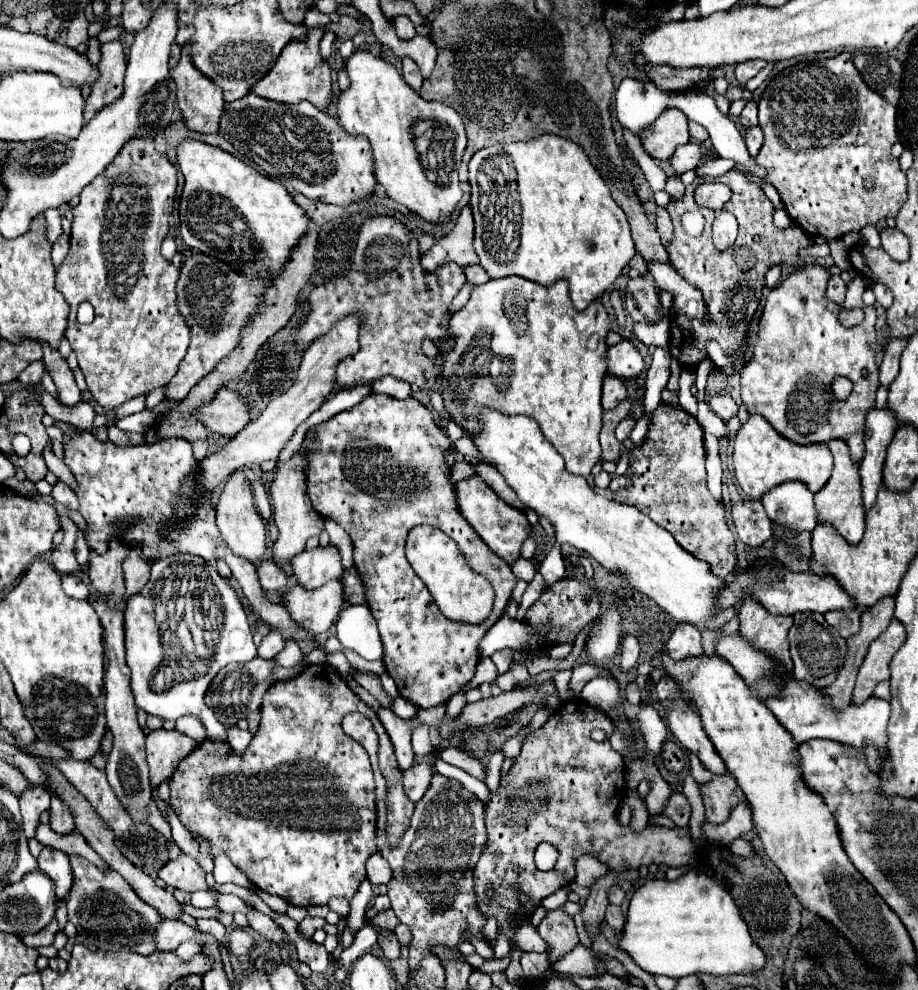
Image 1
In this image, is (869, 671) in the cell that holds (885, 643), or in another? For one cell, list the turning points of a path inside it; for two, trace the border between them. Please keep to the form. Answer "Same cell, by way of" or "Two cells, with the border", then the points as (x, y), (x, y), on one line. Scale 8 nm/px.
Same cell, by way of (871, 657)

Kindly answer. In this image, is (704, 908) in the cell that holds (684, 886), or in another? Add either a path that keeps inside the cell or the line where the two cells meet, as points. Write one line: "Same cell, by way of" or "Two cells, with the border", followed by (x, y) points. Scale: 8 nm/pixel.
Same cell, by way of (697, 896)

